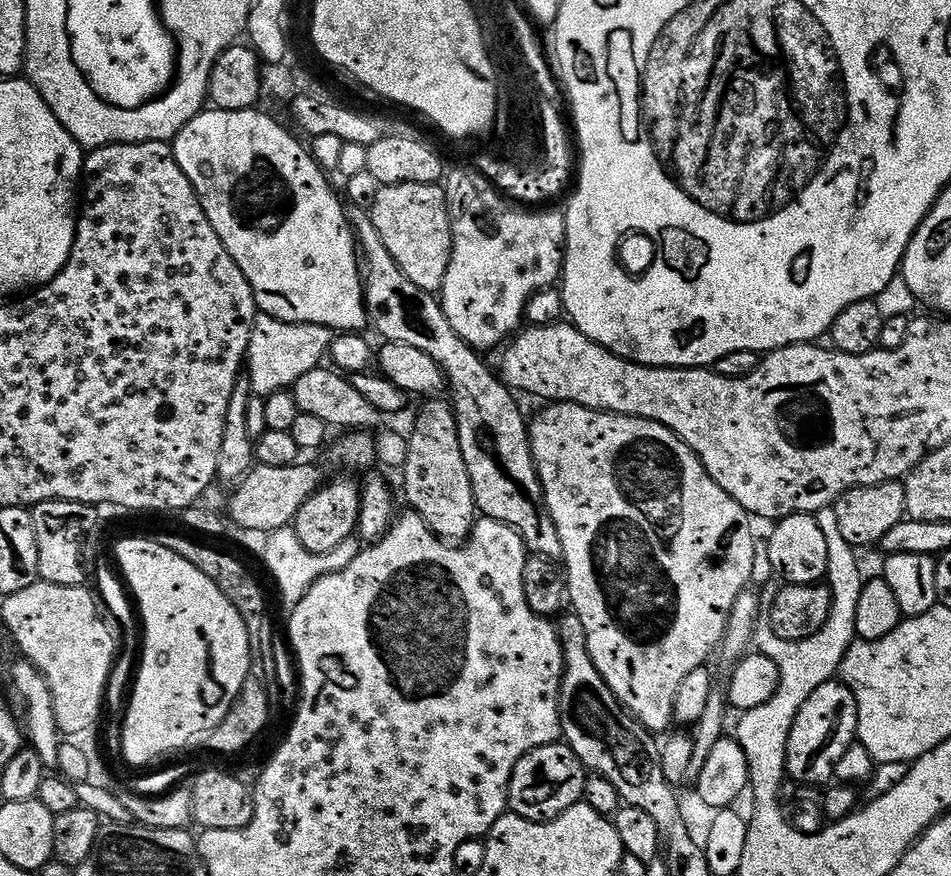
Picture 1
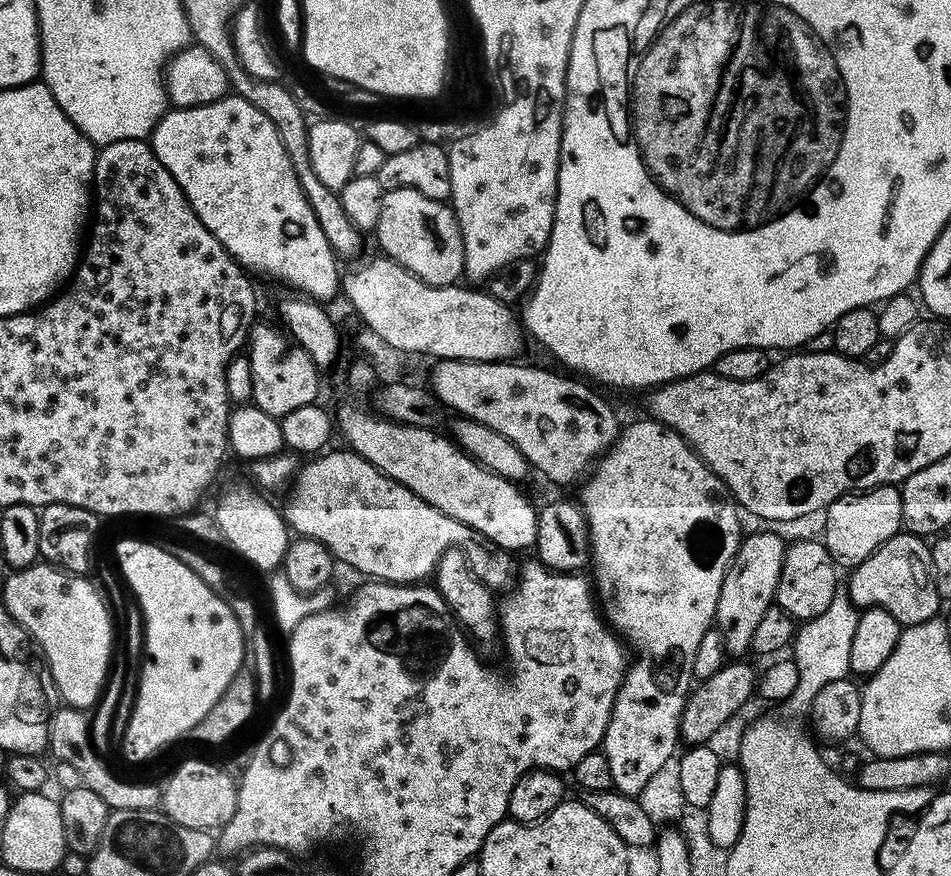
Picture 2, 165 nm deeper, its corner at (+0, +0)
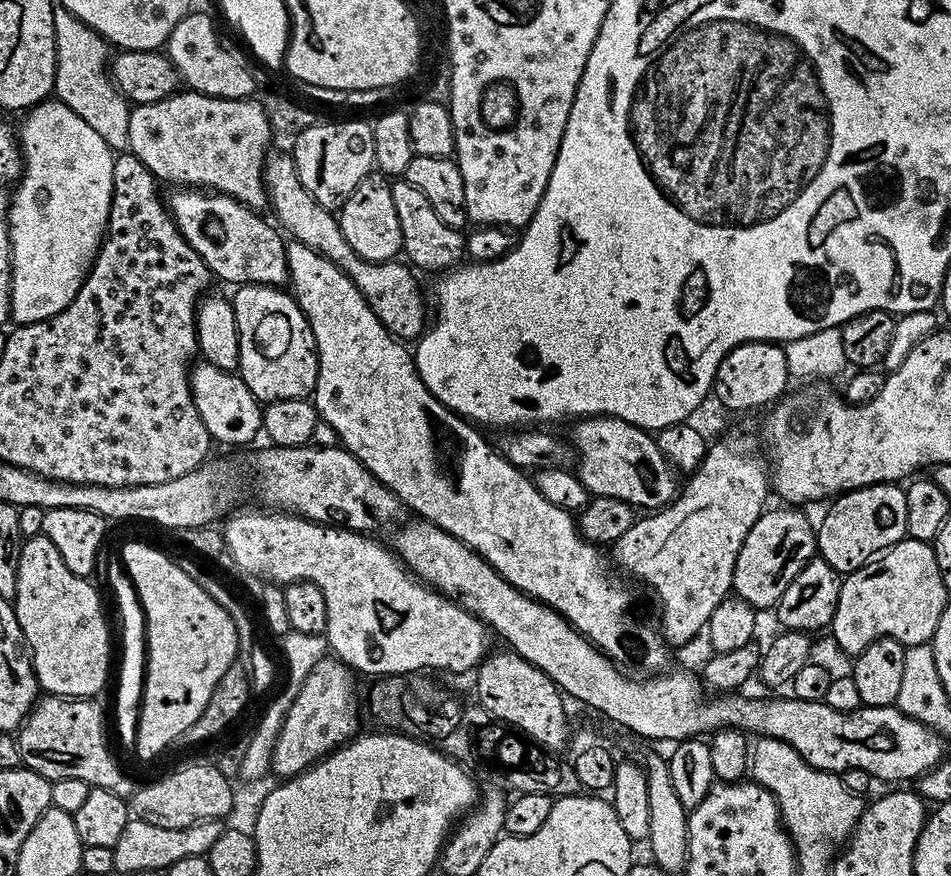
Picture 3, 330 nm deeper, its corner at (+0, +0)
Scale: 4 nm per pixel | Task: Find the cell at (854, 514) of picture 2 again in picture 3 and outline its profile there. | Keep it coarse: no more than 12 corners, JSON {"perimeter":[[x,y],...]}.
{"perimeter":[[899,483],[827,505],[816,550],[838,574],[908,536]]}

